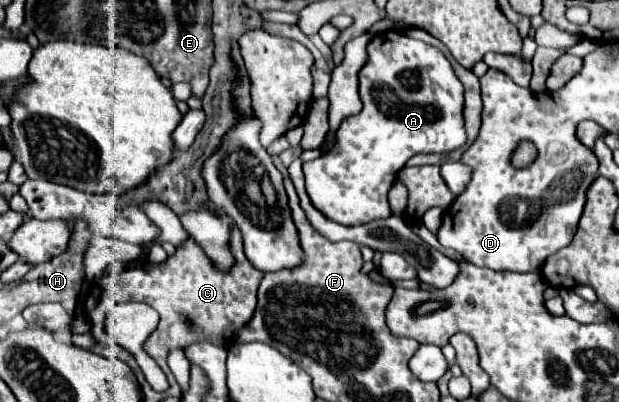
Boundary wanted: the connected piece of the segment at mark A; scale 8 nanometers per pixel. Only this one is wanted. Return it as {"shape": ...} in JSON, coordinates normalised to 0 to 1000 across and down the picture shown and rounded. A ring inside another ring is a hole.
{"shape":[[[643,77],[611,82],[595,112],[595,152],[582,172],[582,246],[588,256],[585,276],[553,301],[543,326],[540,371],[491,405],[494,475],[507,515],[549,560],[588,560],[604,545],[630,540],[627,470],[637,460],[640,430],[662,391],[675,381],[730,381],[753,356],[746,291],[750,221],[733,187],[727,152],[708,117],[662,97]]]}

